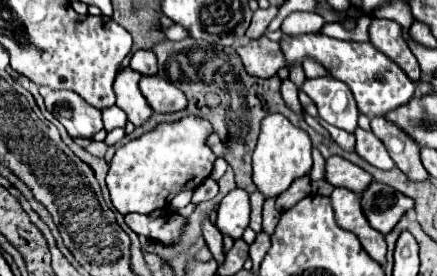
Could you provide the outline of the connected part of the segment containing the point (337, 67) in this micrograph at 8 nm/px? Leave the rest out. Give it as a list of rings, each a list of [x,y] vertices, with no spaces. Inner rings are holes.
[[[304,34],[304,36],[288,36],[282,38],[282,50],[292,66],[294,62],[302,62],[306,56],[318,60],[330,76],[342,80],[354,94],[358,110],[368,118],[384,116],[386,112],[406,104],[414,96],[414,82],[394,64],[386,54],[382,54],[370,42],[344,42],[336,38],[328,38],[324,34]]]

